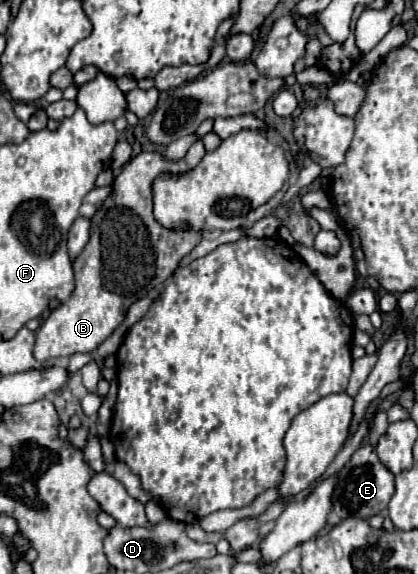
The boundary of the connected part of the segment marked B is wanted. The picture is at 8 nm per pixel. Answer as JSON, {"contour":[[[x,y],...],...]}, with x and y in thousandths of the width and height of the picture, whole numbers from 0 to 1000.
{"contour":[[[471,244],[423,282],[395,279],[385,265],[337,265],[299,286],[270,314],[266,341],[218,380],[218,415],[208,429],[175,456],[179,505],[170,519],[127,540],[84,578],[84,627],[112,631],[122,624],[160,624],[179,613],[222,613],[299,557],[323,523],[376,505],[414,481],[428,456],[471,429],[486,404],[457,401],[457,394],[438,401],[390,401],[366,376],[361,317],[380,303],[443,303],[462,296],[486,268],[486,247]]]}

